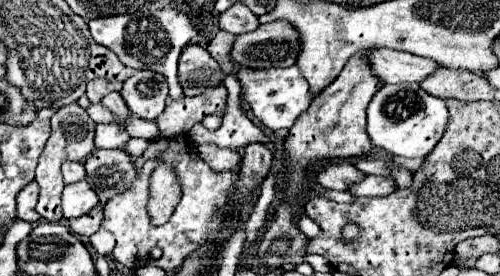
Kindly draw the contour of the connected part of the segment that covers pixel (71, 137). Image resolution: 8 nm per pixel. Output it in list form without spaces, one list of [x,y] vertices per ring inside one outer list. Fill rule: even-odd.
[[[68,104],[62,106],[54,116],[52,116],[52,134],[50,140],[38,160],[36,166],[36,182],[40,186],[40,200],[36,204],[36,212],[48,220],[48,222],[58,222],[62,218],[62,208],[60,208],[60,194],[64,188],[64,180],[62,180],[62,162],[66,160],[84,160],[92,154],[94,146],[94,128],[96,124],[90,120],[90,116],[84,112],[84,108],[80,108],[78,104]]]

